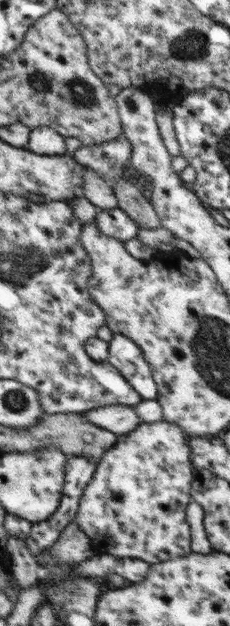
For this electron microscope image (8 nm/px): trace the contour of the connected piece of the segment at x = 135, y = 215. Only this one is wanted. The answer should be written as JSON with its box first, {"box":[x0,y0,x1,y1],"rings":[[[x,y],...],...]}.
{"box":[113,175,161,229],"rings":[[[121,175],[121,181],[113,187],[118,207],[123,209],[139,228],[155,229],[161,226],[153,204],[140,191]]]}

